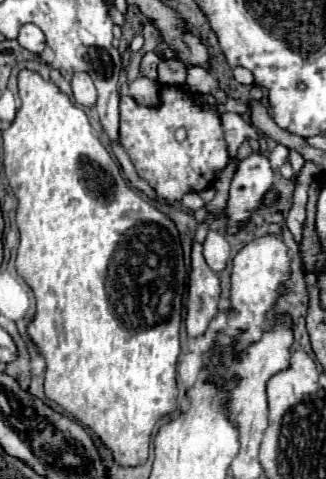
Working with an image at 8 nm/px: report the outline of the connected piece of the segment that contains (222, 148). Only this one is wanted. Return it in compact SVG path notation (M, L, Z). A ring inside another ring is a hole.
M162 85L160 103L156 107L140 107L134 97L120 99L120 145L130 155L138 175L146 179L154 191L168 203L180 201L186 193L200 193L214 187L218 171L228 161L228 147L224 141L220 113L216 105L196 105L196 95L180 85ZM176 129L186 129L186 139L176 141Z

